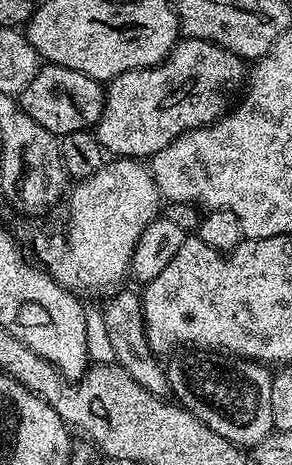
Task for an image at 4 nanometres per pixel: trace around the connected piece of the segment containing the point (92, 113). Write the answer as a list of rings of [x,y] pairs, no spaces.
[[[45,63],[30,78],[30,86],[26,86],[18,94],[22,110],[38,122],[38,126],[46,126],[50,134],[62,137],[91,129],[100,120],[104,109],[104,94],[106,88],[103,83],[78,70],[70,70],[66,66]]]

